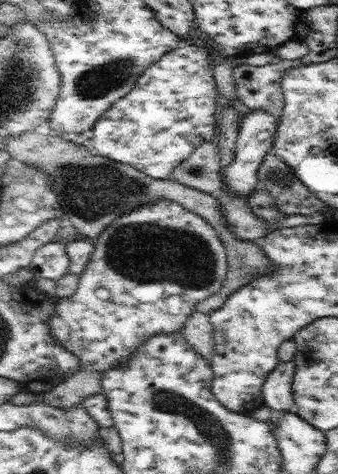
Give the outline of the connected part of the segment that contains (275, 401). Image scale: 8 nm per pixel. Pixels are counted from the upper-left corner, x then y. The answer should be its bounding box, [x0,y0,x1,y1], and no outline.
[264,360,296,414]

